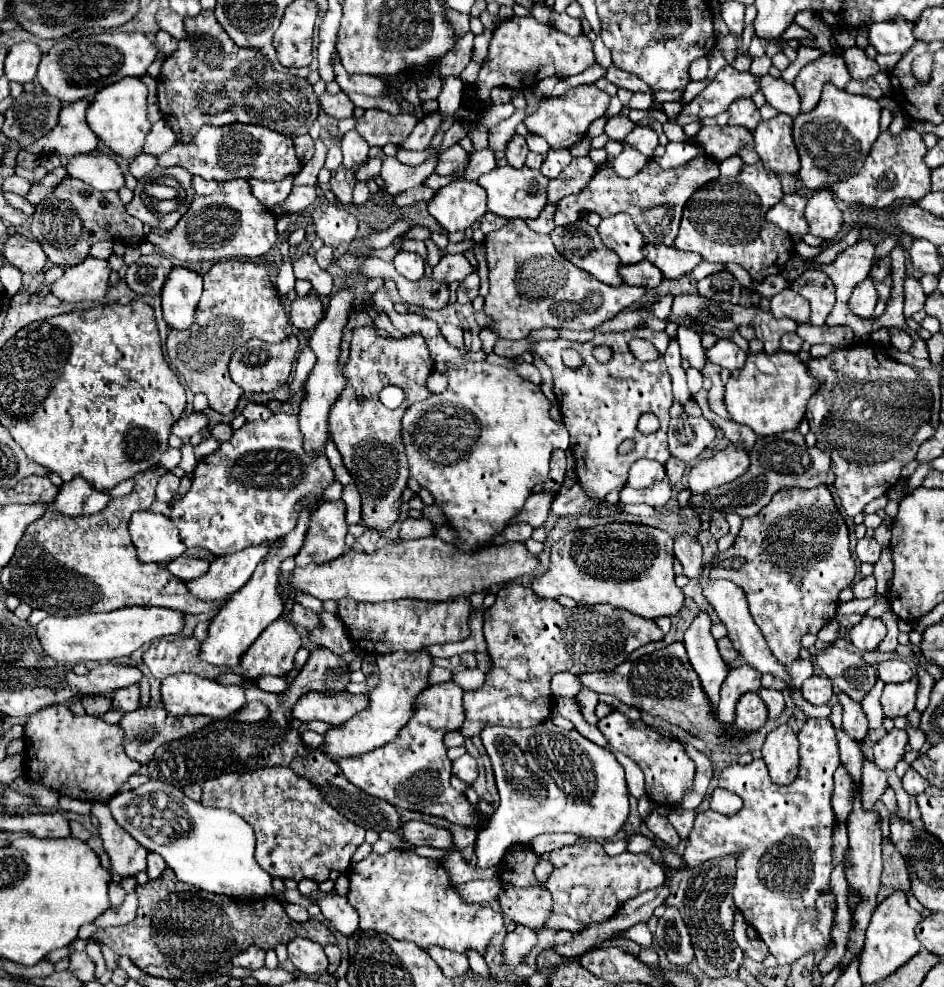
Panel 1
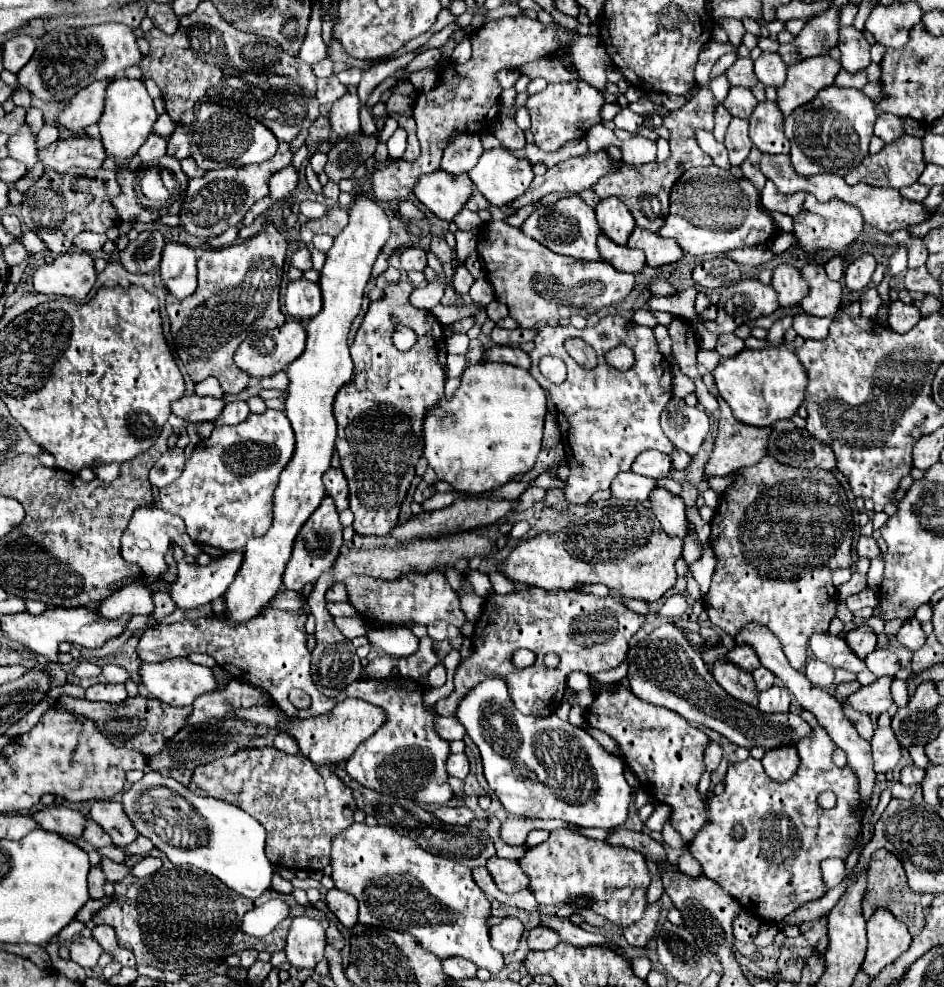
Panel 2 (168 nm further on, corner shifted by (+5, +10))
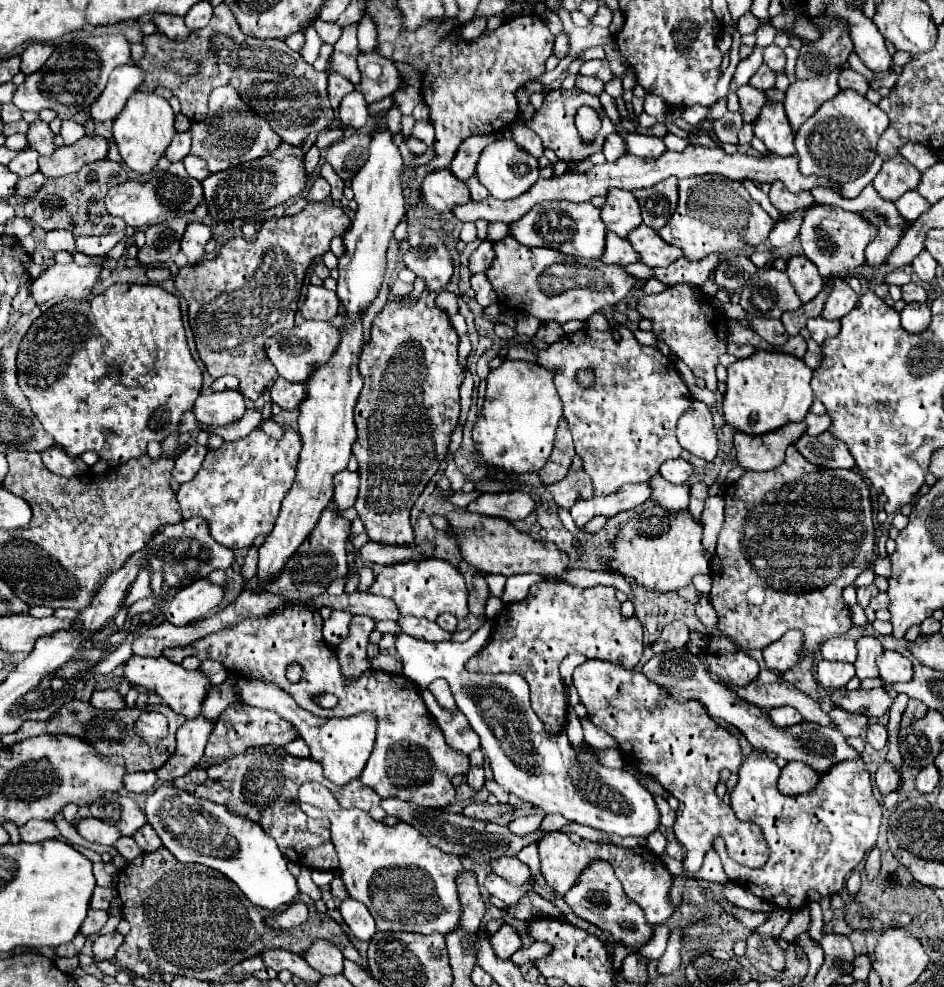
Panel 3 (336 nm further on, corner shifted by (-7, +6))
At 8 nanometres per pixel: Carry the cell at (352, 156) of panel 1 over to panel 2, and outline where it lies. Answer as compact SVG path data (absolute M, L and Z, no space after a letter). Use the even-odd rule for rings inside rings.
M346 93L346 97L342 97L342 101L338 101L338 105L332 105L332 109L330 109L332 131L336 131L336 135L340 139L360 133L358 111L360 111L360 101L358 101L356 93Z

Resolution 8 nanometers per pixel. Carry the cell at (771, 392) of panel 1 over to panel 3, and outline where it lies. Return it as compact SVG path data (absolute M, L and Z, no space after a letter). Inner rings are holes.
M756 351L752 357L738 359L736 363L732 363L728 367L726 393L722 399L722 415L732 429L748 433L748 435L764 435L764 433L770 433L770 431L786 425L786 423L804 421L804 417L810 411L812 401L814 401L812 387L810 387L812 375L814 375L814 371L802 359L798 359L794 355Z

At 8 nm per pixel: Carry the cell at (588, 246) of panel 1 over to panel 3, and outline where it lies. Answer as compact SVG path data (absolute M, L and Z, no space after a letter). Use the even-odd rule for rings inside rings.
M544 201L538 203L510 225L512 237L528 247L550 247L558 249L564 255L578 255L586 259L600 259L604 249L606 225L600 219L600 209L590 201L574 203L574 201Z

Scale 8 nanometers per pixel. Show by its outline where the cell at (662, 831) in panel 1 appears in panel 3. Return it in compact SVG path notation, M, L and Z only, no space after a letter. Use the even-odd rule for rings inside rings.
M708 851L708 853L706 853L704 865L702 865L700 871L694 873L692 877L698 879L698 881L708 881L708 883L716 883L716 885L728 885L728 883L730 883L728 875L726 875L724 869L722 869L720 857L718 857L714 851Z

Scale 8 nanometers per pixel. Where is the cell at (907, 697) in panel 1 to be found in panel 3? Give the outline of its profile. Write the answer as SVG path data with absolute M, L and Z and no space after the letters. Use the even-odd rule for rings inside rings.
M834 689L830 699L834 701L836 707L842 707L842 709L852 711L852 713L862 713L868 717L880 717L892 705L892 699L886 695L884 689L872 689L872 691Z

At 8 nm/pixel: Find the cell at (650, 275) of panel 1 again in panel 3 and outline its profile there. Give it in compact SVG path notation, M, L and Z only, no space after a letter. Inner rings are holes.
M606 233L606 249L602 253L604 263L616 263L616 265L630 265L638 261L638 253L634 253L632 245L626 239L614 237L614 233Z

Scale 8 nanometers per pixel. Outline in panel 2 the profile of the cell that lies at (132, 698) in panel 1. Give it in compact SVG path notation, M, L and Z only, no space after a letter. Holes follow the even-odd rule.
M100 683L86 689L88 701L108 701L108 703L122 703L128 697L124 683Z

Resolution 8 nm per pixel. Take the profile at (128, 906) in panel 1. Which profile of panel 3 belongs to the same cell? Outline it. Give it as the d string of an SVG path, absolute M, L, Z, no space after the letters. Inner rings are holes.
M88 911L88 917L84 919L84 923L82 923L82 927L80 927L80 933L84 935L84 937L88 937L88 935L94 935L94 933L98 933L102 927L104 927L104 923L108 921L108 913L106 911Z

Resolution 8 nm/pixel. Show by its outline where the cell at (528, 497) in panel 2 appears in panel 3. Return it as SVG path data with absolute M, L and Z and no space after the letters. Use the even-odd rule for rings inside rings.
M514 491L514 493L480 493L480 497L474 499L466 509L472 513L518 521L526 519L534 507L536 503L528 493Z

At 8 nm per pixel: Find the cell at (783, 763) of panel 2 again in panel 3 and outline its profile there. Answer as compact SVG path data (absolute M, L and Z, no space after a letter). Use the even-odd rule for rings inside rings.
M788 763L782 769L782 775L778 779L778 791L782 795L802 795L814 789L814 785L820 781L820 777L802 763Z

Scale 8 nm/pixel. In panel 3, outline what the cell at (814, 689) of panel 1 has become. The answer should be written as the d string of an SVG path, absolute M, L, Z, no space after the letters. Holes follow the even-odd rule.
M820 661L816 667L818 683L830 689L846 687L846 683L854 677L854 665L852 663L840 663L840 661Z

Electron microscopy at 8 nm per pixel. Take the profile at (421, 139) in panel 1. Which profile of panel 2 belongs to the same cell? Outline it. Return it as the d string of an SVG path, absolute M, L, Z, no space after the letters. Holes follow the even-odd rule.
M526 15L494 19L476 29L472 33L472 59L464 65L446 65L444 71L440 71L438 85L430 93L416 95L412 117L418 127L416 135L420 137L422 153L414 163L404 163L404 159L398 159L390 163L390 167L378 169L372 175L376 199L382 203L396 203L406 199L406 195L414 191L420 175L432 173L440 167L446 139L452 133L478 133L492 127L492 121L500 113L498 91L502 89L496 81L496 73L500 69L516 69L530 61L556 55L560 49L568 49L574 37L576 33L564 29L558 23L544 25L538 19L530 19Z

